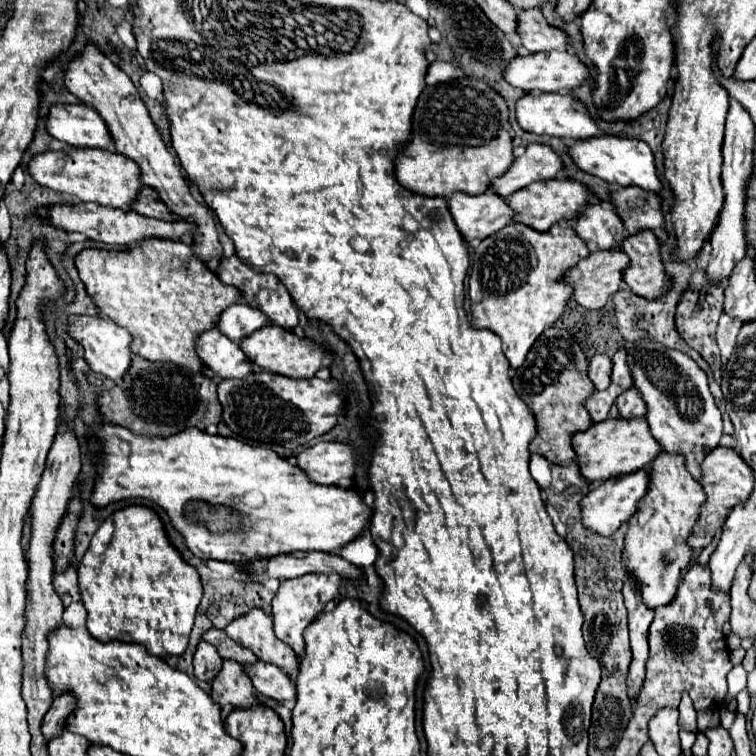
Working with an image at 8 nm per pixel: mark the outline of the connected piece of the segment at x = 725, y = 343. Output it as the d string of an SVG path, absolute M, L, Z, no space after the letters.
M723 313L721 319L719 319L719 327L717 327L717 345L721 349L721 361L723 361L723 367L727 363L727 359L733 355L733 345L735 345L735 337L739 333L739 327L741 327L741 321Z

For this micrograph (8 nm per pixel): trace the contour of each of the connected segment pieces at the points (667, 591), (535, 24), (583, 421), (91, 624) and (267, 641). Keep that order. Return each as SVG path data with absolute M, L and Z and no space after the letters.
M661 453L651 465L651 483L645 499L639 501L637 513L629 519L625 535L625 569L637 579L639 593L651 609L667 605L677 593L683 571L687 569L693 549L687 545L689 533L699 521L701 507L705 505L703 487L693 481L685 467L685 457Z
M529 9L519 13L519 37L525 49L539 53L539 51L567 51L571 47L571 37L547 23L541 9Z
M549 327L533 343L525 363L513 373L513 387L521 401L533 411L537 419L537 437L531 441L531 453L539 453L551 463L573 461L577 455L571 447L575 433L589 429L591 415L583 407L585 399L595 393L587 375L589 361L573 337L559 327Z
M127 505L111 513L91 539L87 553L79 563L81 601L87 609L87 629L99 641L125 641L147 647L151 655L181 655L187 649L189 633L197 607L201 603L203 587L197 569L189 565L175 545L169 541L161 517L145 505Z
M251 609L249 613L237 617L225 627L225 633L233 641L251 649L261 661L273 663L289 675L297 669L293 649L275 635L273 619L263 609Z

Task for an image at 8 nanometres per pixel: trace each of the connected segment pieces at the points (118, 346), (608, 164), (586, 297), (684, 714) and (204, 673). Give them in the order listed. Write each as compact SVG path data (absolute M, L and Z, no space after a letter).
M75 317L71 321L69 331L75 337L75 341L79 341L83 345L85 359L93 371L107 375L109 379L113 379L117 383L127 375L127 371L133 363L133 351L131 351L133 337L125 329L121 329L119 325L115 325L113 321L103 319L103 317Z
M593 137L577 143L575 147L569 149L569 153L577 163L577 167L581 167L591 175L597 175L609 185L617 185L617 187L635 185L649 193L659 193L663 189L663 183L655 169L655 155L645 141L629 139L629 137Z
M621 249L591 253L565 275L575 287L573 299L585 309L605 307L607 299L623 287L623 271L627 265L629 257Z
M687 695L681 699L681 705L679 705L679 727L691 733L697 731L697 711L693 709L693 703Z
M201 641L195 657L193 657L193 667L195 667L195 677L201 681L211 681L219 669L221 669L223 659L219 657L217 649L213 649L213 645L209 645L207 641Z

